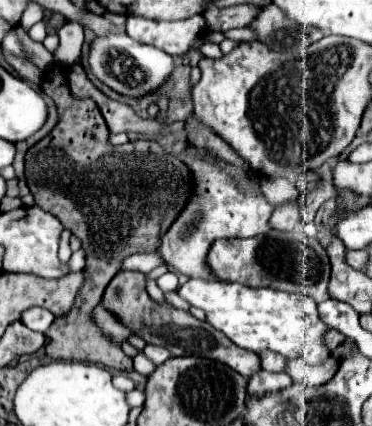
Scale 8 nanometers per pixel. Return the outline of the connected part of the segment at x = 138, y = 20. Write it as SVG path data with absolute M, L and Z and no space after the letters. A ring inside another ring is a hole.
M128 17L126 21L126 33L146 45L154 45L168 55L184 55L202 31L206 31L204 17L190 17L184 21L160 21L152 23L146 17Z

